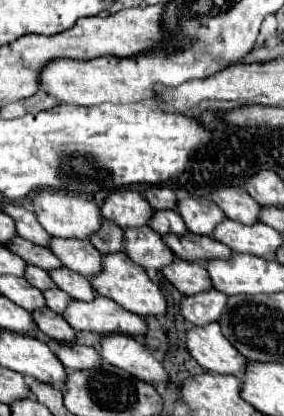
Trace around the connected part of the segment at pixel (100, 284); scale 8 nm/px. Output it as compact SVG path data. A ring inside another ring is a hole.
M109 253L109 255L103 255L101 259L101 271L91 279L91 287L103 295L103 297L109 297L113 299L115 303L119 303L123 309L131 311L131 313L137 313L137 315L161 315L165 313L165 297L161 293L161 289L147 277L145 269L139 267L137 263L129 261L129 257L125 253Z

